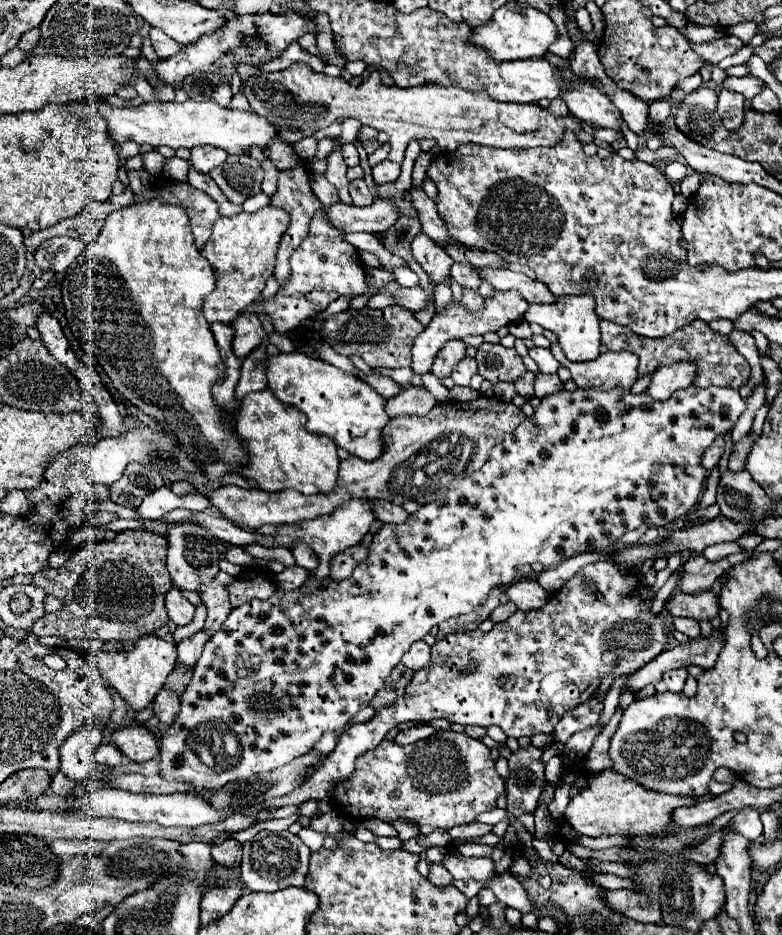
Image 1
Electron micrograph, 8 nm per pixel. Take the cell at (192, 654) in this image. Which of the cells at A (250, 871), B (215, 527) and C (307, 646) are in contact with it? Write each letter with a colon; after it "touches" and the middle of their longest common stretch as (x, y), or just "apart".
A: apart
B: apart
C: touches (202, 649)

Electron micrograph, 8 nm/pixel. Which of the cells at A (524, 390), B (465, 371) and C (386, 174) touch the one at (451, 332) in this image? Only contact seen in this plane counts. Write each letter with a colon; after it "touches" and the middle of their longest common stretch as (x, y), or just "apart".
A: apart
B: apart
C: apart

